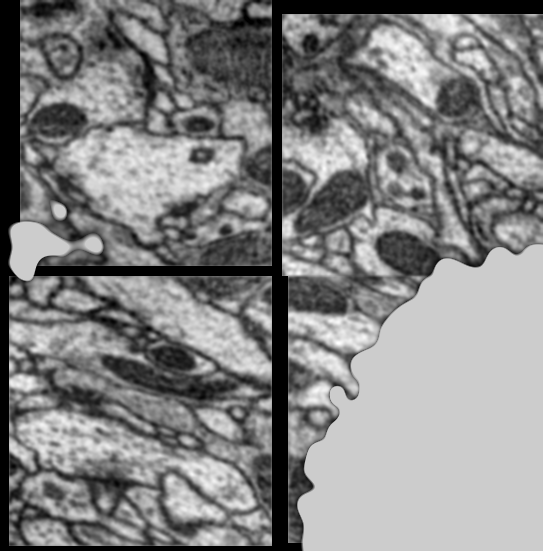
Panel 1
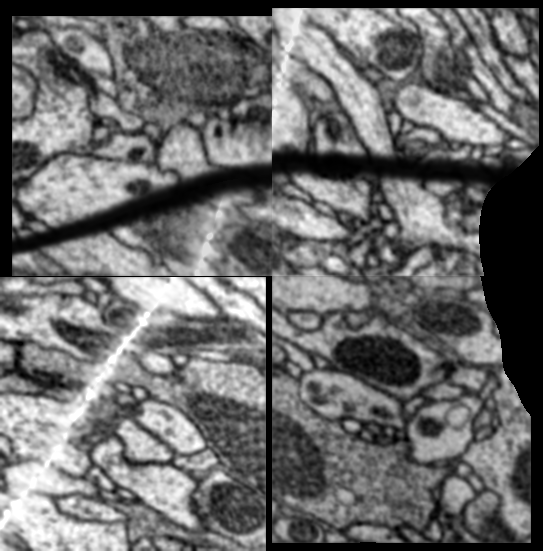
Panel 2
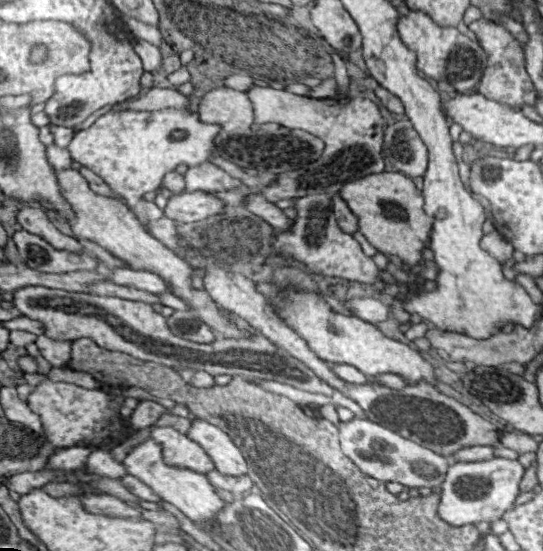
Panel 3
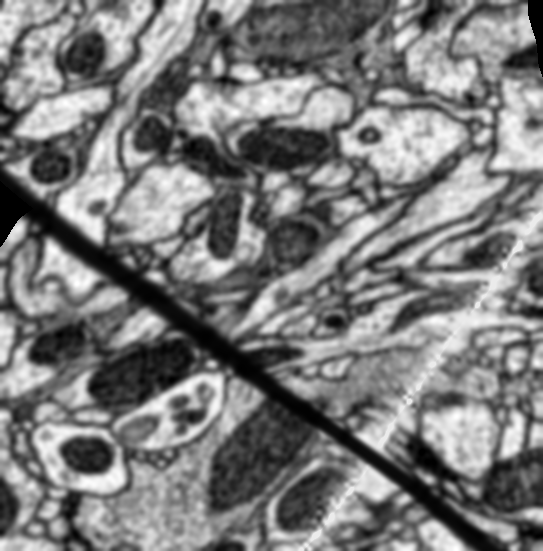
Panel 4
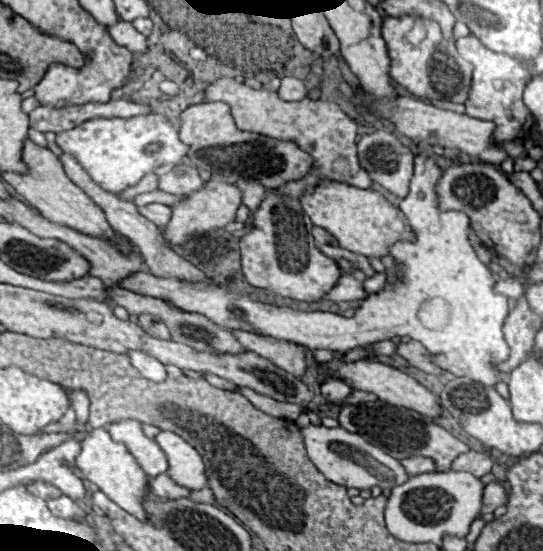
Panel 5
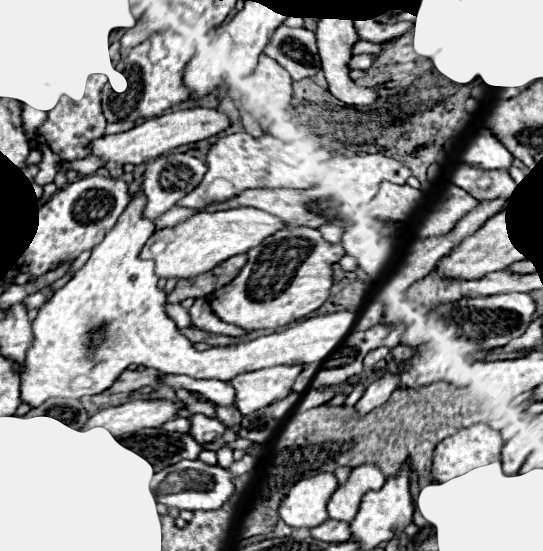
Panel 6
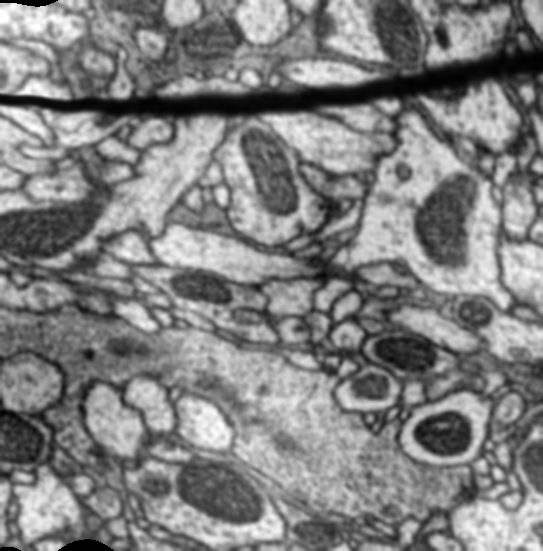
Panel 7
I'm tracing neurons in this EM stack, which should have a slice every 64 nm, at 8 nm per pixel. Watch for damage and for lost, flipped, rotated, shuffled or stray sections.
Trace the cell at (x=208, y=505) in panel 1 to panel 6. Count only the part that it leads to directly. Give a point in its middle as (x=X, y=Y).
(x=342, y=505)

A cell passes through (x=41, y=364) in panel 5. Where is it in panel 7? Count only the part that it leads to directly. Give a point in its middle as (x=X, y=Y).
(x=288, y=424)

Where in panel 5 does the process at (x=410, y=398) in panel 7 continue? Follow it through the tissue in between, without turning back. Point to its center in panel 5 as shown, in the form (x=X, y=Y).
(x=414, y=466)

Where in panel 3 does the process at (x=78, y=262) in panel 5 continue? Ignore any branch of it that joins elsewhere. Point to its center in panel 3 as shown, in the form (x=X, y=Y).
(x=36, y=253)

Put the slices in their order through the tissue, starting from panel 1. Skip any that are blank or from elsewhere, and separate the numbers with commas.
1, 2, 3, 4, 5, 6, 7

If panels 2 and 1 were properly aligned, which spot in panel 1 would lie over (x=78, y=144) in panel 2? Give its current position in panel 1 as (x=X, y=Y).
(x=124, y=116)

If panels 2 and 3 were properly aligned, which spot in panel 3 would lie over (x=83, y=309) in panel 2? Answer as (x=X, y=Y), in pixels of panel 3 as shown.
(x=146, y=315)

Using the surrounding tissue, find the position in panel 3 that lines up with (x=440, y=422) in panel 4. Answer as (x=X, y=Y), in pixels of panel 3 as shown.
(x=81, y=398)

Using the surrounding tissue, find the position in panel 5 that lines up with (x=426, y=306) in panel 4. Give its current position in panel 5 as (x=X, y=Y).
(x=66, y=307)

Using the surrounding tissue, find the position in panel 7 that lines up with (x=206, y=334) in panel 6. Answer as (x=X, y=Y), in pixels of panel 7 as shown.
(x=332, y=235)

